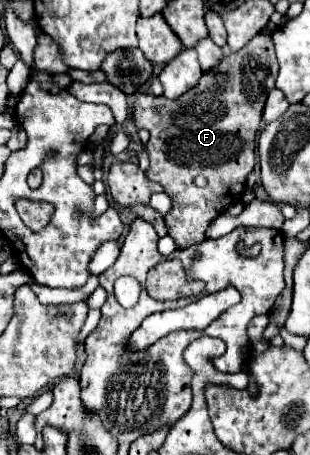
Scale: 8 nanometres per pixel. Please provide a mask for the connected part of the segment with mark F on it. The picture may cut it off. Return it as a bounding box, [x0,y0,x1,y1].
[132,33,278,249]

